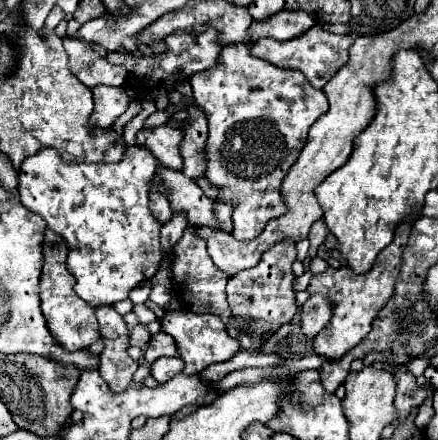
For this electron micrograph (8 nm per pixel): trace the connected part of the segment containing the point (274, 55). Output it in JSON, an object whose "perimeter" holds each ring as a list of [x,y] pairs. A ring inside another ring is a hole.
{"perimeter":[[[315,24],[313,28],[309,28],[307,32],[303,32],[301,36],[287,40],[287,42],[277,42],[273,38],[259,38],[255,42],[251,42],[249,52],[253,56],[259,56],[275,66],[281,68],[291,68],[291,70],[303,70],[305,78],[315,86],[315,88],[323,88],[335,74],[337,70],[349,60],[349,48],[351,48],[353,40],[349,34],[339,36],[333,32],[323,30],[321,24]]]}

